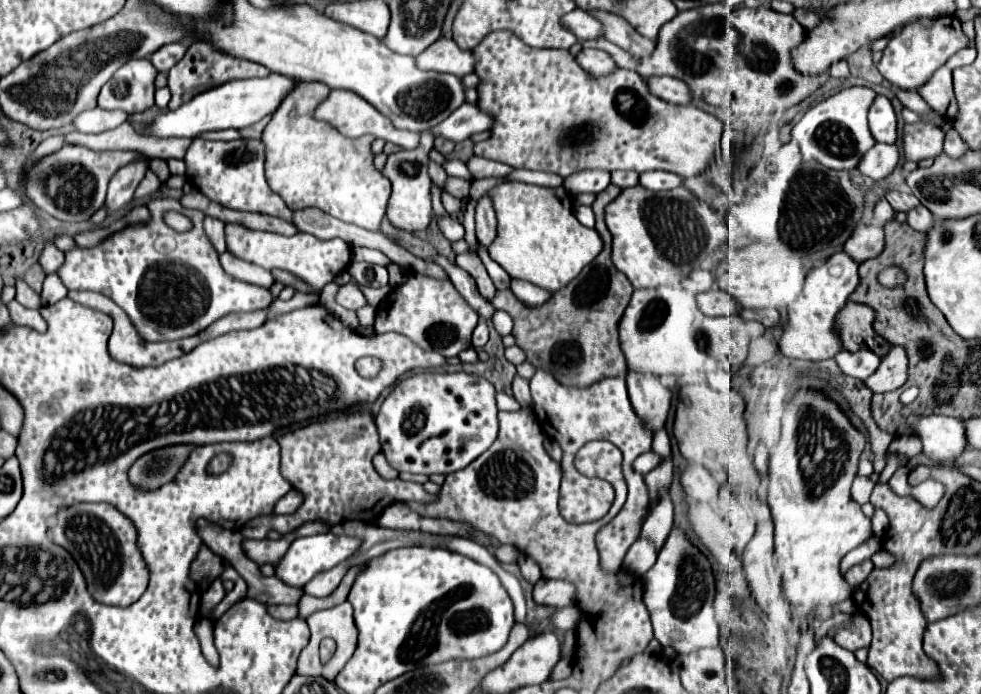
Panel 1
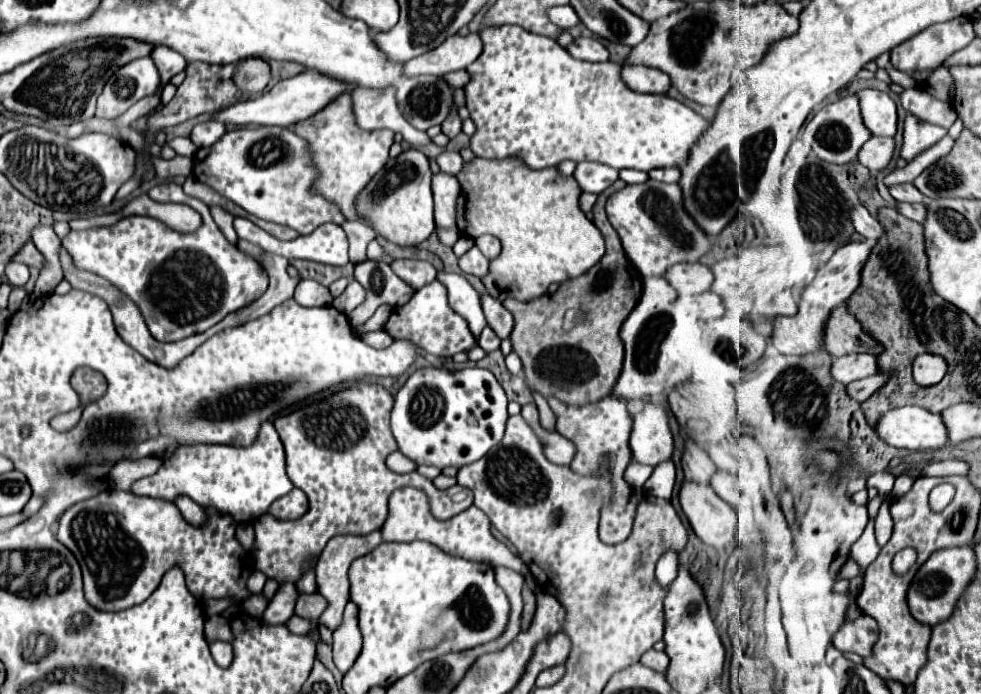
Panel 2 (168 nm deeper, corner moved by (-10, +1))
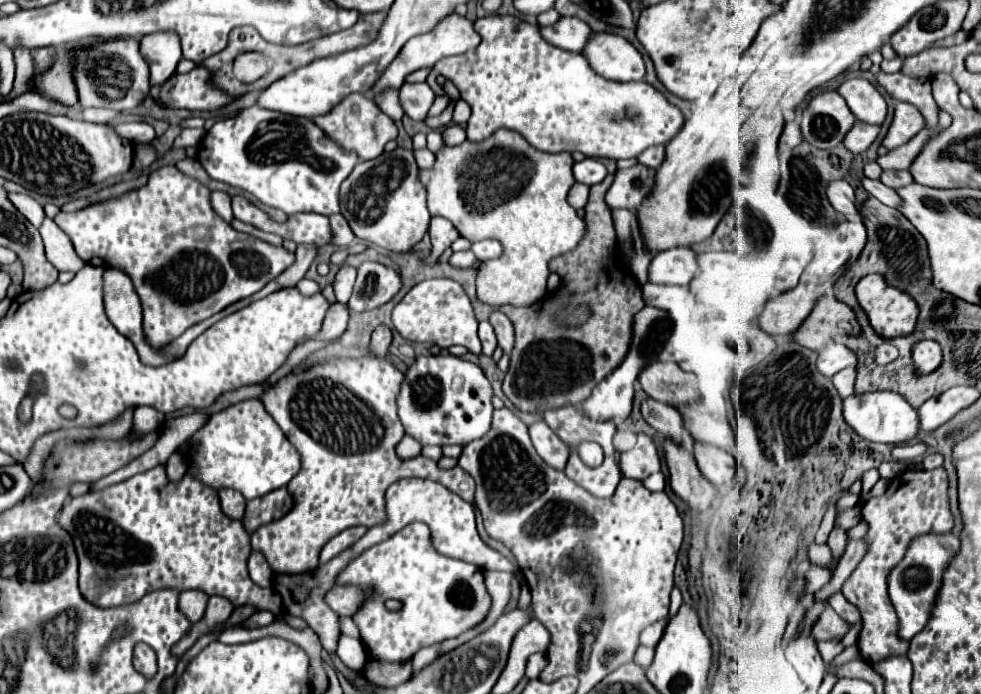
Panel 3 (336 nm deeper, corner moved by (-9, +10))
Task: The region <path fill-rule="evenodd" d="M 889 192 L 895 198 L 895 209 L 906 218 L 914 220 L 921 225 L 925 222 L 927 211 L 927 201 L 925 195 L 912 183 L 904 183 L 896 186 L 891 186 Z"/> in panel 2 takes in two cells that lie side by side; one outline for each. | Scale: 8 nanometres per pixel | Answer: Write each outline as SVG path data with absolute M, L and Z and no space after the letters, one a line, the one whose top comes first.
M904 183L896 186L891 186L889 192L893 198L898 202L905 203L924 203L927 201L925 195L921 194L919 190L912 183Z
M896 202L895 209L906 218L914 220L914 222L920 223L921 225L925 222L927 211L926 203L905 203Z

